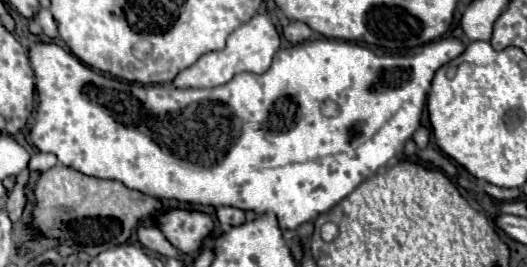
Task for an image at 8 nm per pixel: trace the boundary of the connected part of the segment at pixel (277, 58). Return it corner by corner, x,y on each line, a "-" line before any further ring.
446,36
436,42
430,42
422,48
420,54
414,56
376,56
366,46
360,46
356,42
344,42
334,38
320,38
320,40
308,40
298,46
290,46
284,50
278,50
272,58
270,68
264,74
236,74
230,82
216,86
216,88
174,88
172,84
156,84
156,86
142,86
142,84
130,84
124,80
116,80
112,76
104,76
102,72
92,70
90,66
82,64
74,54
66,52
62,46
50,42
50,44
36,44
30,48
28,58
32,64
32,70
36,74
36,90
38,90
38,110
32,118
30,126
30,138
34,146
40,152
52,152
56,158
68,166
74,168
86,176
94,178
110,178
118,180
124,186
138,190
142,194
154,196
154,198
166,198
166,200
180,200
190,204
212,204
212,206
232,206
238,210
252,210
256,214
274,214
278,218
278,226
282,230
296,230
304,222
314,222
320,214
328,212
332,206
336,206
340,200
344,200
360,182
374,176
382,166
392,162
396,158
406,140
412,138
416,128
420,126
422,108
426,102
426,94
430,90
430,82
434,72
444,66
446,62
454,60
464,52
466,44
458,38

